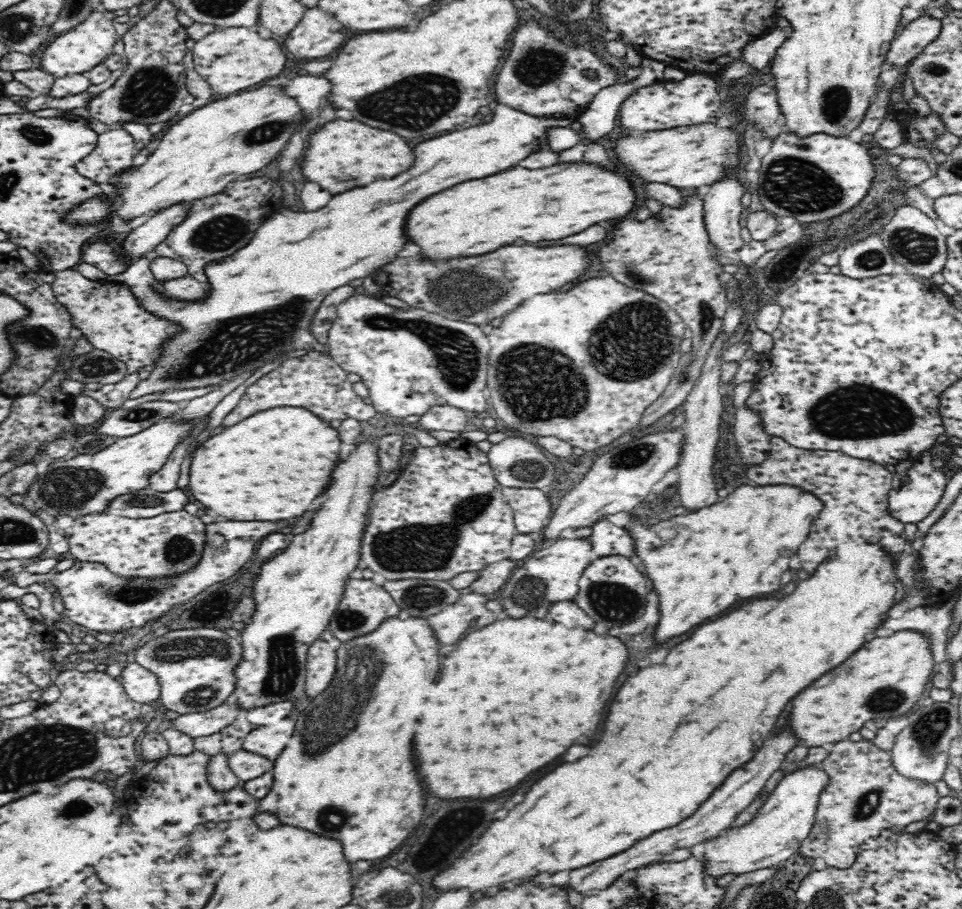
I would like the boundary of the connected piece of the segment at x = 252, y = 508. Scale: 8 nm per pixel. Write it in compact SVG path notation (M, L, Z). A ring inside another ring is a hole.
M278 406L258 412L212 436L202 448L196 450L190 466L190 494L194 492L196 500L226 520L276 522L298 518L330 482L332 468L340 458L340 440L334 428L324 424L318 416L305 408Z

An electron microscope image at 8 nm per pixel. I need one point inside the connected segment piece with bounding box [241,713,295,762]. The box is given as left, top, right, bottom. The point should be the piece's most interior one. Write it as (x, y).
(270, 741)

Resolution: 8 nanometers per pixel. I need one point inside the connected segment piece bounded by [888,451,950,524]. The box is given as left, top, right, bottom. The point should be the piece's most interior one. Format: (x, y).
(917, 496)

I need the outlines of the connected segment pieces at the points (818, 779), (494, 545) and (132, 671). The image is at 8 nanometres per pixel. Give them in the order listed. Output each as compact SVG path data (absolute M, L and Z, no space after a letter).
M818 765L804 766L785 775L749 823L738 827L727 837L716 837L705 842L704 867L706 870L704 871L716 878L728 873L744 874L744 872L754 872L760 868L779 866L794 853L800 852L801 844L810 834L814 824L819 796L823 788L828 786L828 780L828 775Z
M460 437L446 443L438 443L432 447L420 445L413 450L410 460L401 468L397 479L389 487L383 488L381 492L376 491L374 493L370 512L367 515L364 536L362 536L360 558L372 572L379 572L387 580L391 581L411 578L424 579L426 581L449 581L457 574L462 574L463 572L481 571L485 566L491 565L493 562L510 557L513 536L516 536L517 533L516 525L514 524L514 511L512 511L512 507L508 504L506 498L504 498L502 490L503 486L494 477L487 453L479 450L476 447L476 443L469 442L466 438Z
M134 662L123 666L120 677L127 698L134 702L150 704L160 699L161 685L158 677L140 664Z

